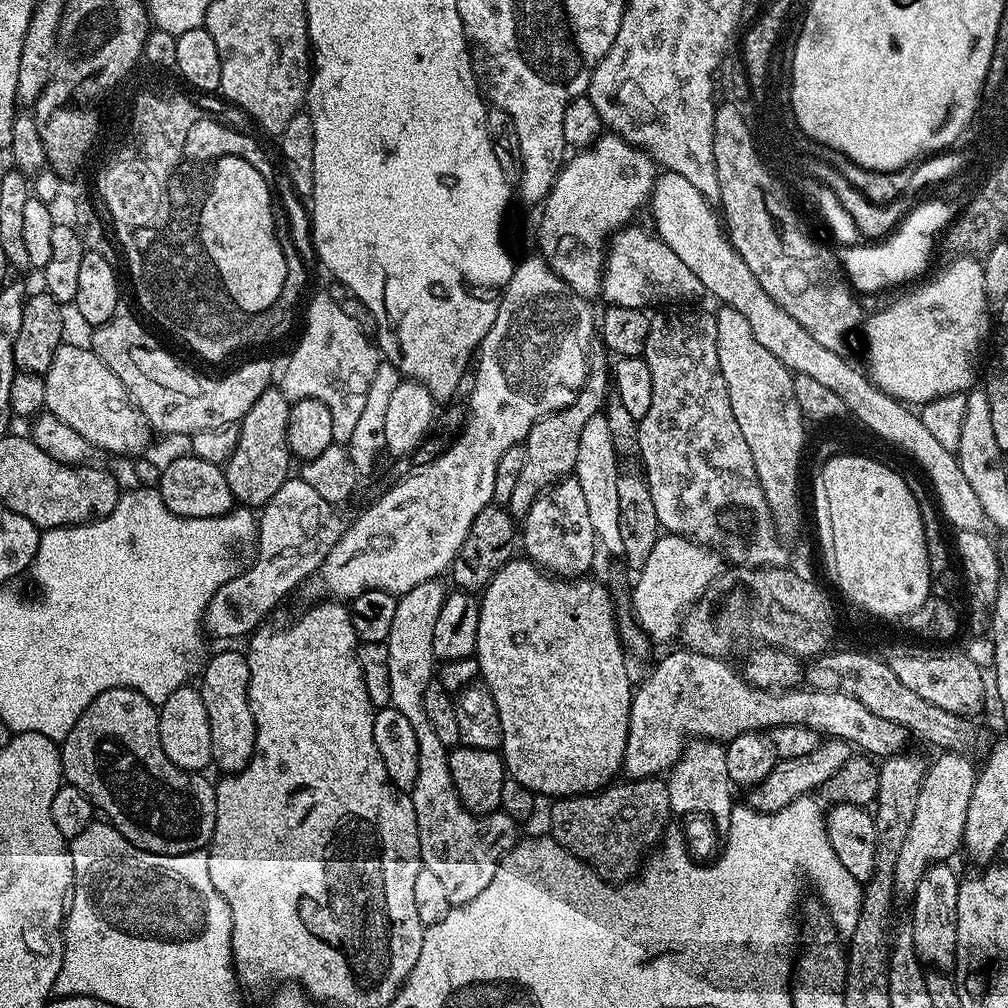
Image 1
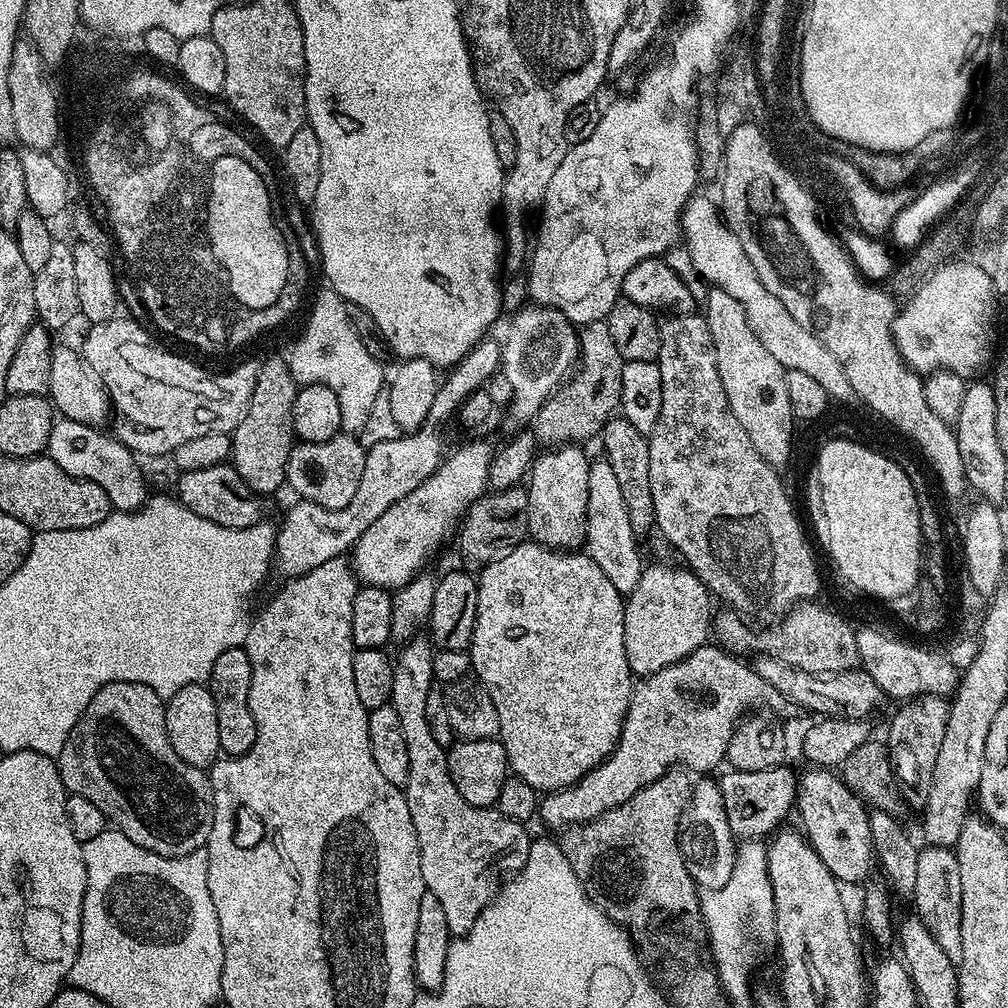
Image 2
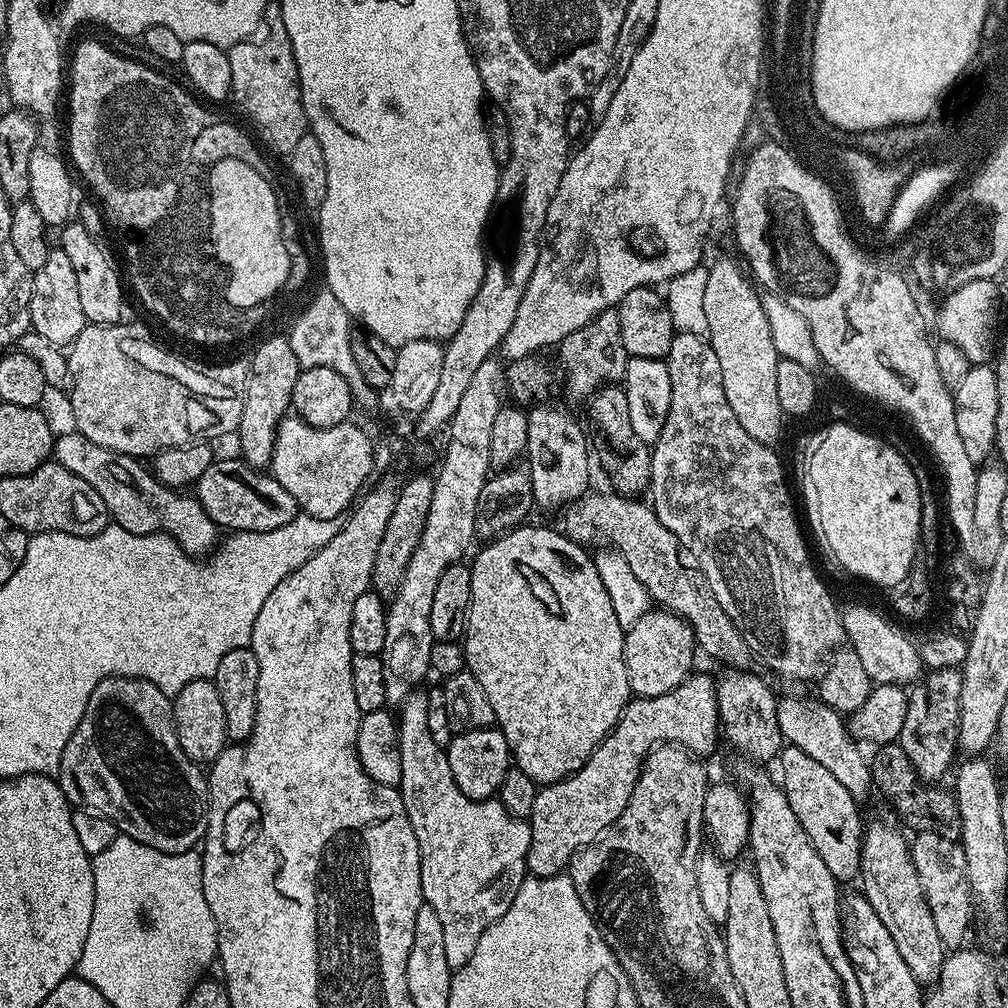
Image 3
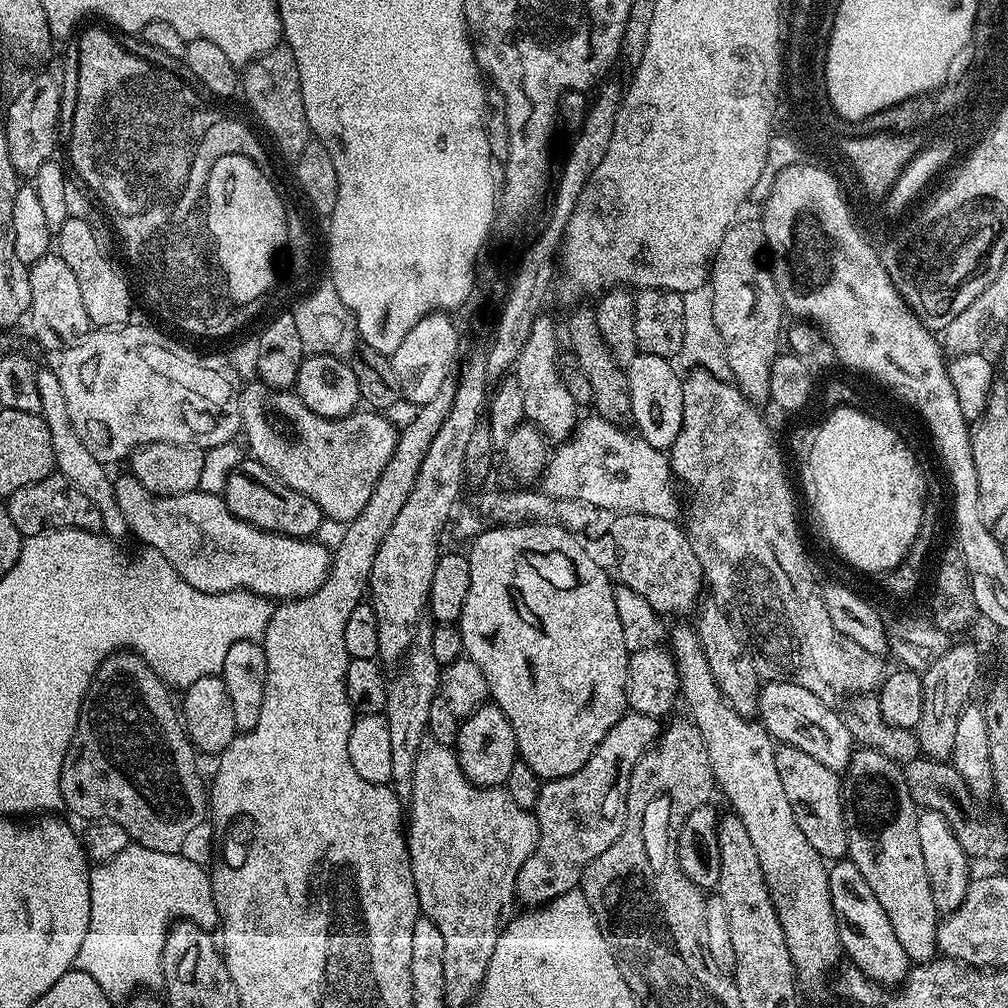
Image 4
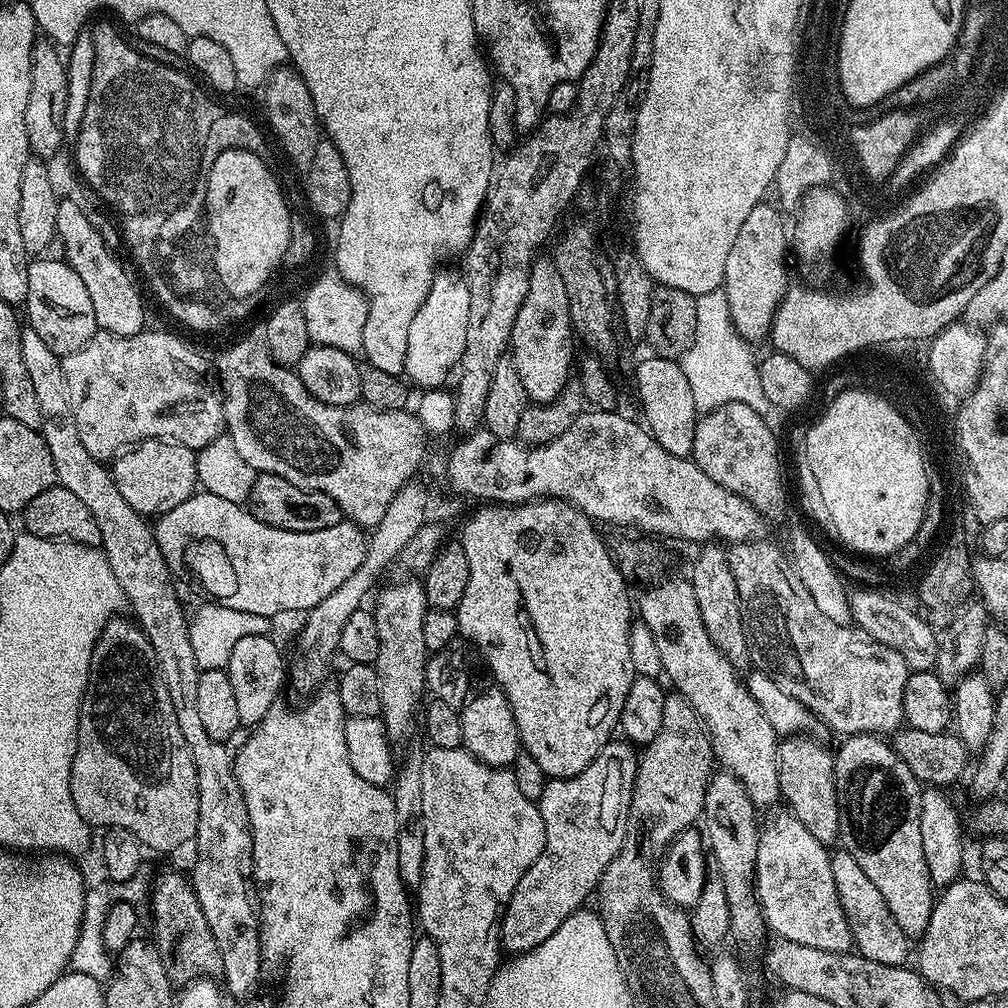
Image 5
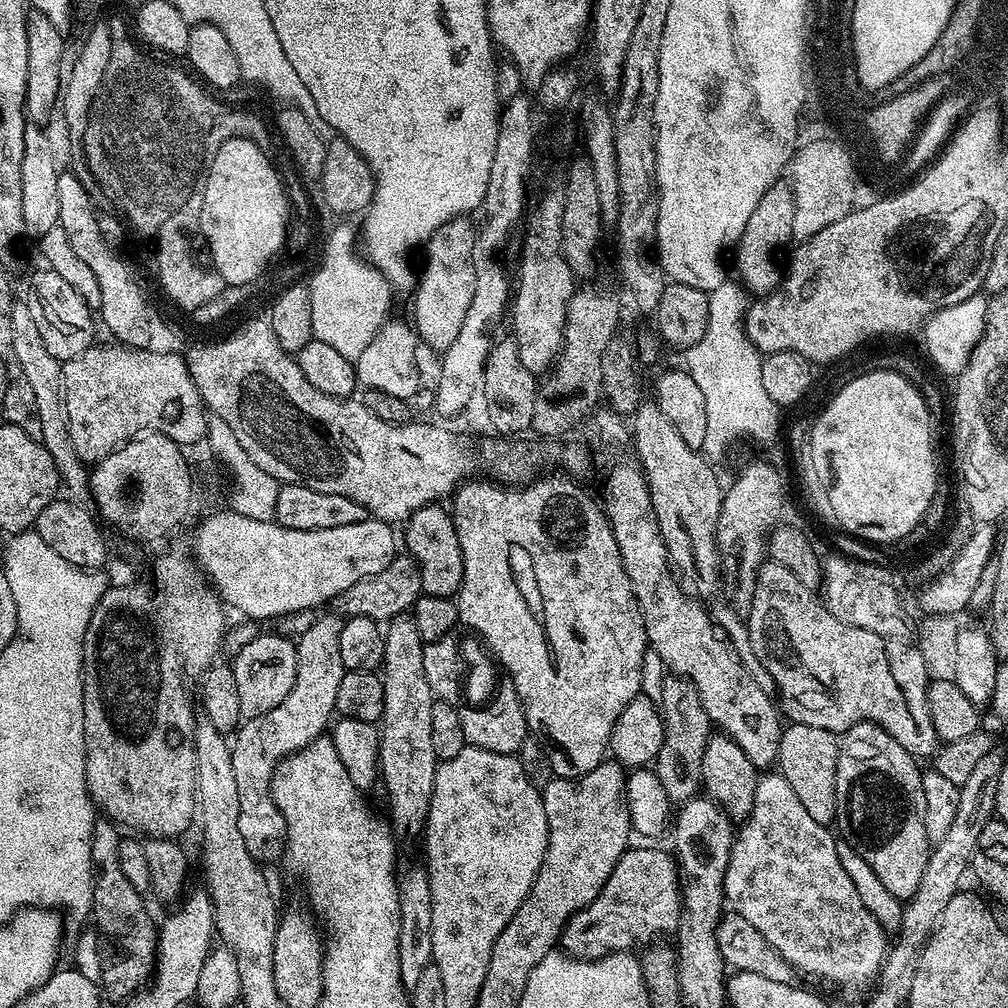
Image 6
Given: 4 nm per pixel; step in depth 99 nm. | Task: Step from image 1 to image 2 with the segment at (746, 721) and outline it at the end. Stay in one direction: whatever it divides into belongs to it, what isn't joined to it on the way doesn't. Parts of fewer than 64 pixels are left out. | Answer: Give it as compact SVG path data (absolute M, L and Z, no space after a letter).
M709 642L686 658L674 662L674 666L666 666L666 670L658 670L643 677L632 689L630 706L626 710L620 740L614 751L597 768L587 772L577 784L545 795L538 804L539 819L544 819L550 827L557 830L579 826L589 820L597 820L602 814L606 814L606 810L614 810L614 806L622 806L622 802L634 798L638 790L650 786L650 782L662 778L662 774L673 771L677 766L683 766L693 773L700 772L696 774L712 774L720 763L725 763L730 738L737 724L749 713L753 710L767 710L777 717L785 718L784 716L794 712L793 705L789 704L786 697L778 694L778 690L774 690L770 682L758 678L751 663L743 664L740 660L743 659L739 655L725 652L723 648Z

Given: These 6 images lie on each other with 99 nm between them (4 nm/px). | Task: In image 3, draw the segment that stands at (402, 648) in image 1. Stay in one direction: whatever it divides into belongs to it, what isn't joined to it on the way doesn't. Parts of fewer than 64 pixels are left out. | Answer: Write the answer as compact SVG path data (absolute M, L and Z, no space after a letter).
M413 690L408 699L398 708L398 750L402 754L402 778L398 785L400 797L406 806L410 826L414 826L414 838L418 838L420 873L422 874L422 894L424 903L436 911L442 922L446 962L452 969L466 966L478 950L478 938L506 910L518 894L528 872L528 851L532 841L532 825L528 820L519 820L501 806L499 799L471 800L458 790L454 774L450 774L450 762L445 748L438 746L430 735L430 725L426 718L428 692Z

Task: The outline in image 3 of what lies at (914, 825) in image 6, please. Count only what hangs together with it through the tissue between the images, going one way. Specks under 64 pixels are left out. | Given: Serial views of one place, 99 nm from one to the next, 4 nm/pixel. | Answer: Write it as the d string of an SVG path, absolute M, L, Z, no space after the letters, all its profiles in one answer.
M887 815L878 817L864 829L858 880L859 883L864 883L863 896L868 899L870 906L874 906L878 918L882 918L882 923L890 938L894 938L894 946L898 946L898 954L902 954L910 974L914 974L920 985L931 986L942 970L946 949L938 935L934 914L930 914L930 906L926 906L926 894L912 861L909 837L898 823L897 817Z

